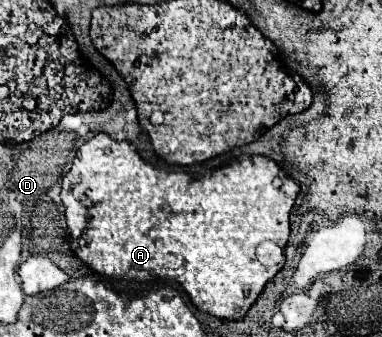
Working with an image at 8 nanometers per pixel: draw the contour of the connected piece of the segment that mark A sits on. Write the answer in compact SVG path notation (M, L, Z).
M98 133L96 137L88 139L86 143L82 143L82 147L76 153L76 159L72 163L72 169L68 171L68 175L62 181L62 203L66 207L66 223L68 229L72 233L72 247L74 253L86 261L94 271L108 275L108 277L124 277L128 281L152 281L152 279L172 279L178 281L184 291L190 295L192 303L204 311L210 313L214 317L220 319L242 319L246 315L246 311L252 307L252 303L258 299L258 295L262 293L264 285L284 267L284 259L272 267L262 265L256 259L256 247L264 241L272 241L276 243L280 249L286 247L288 243L288 235L290 235L290 209L296 201L300 193L300 185L288 177L276 161L272 161L270 157L264 155L240 155L238 159L234 159L228 165L222 165L218 169L214 169L208 175L202 177L192 177L184 171L166 171L166 169L158 169L154 165L150 165L148 161L144 161L138 153L138 149L130 143L130 141L114 141L112 137L108 137L106 133Z

